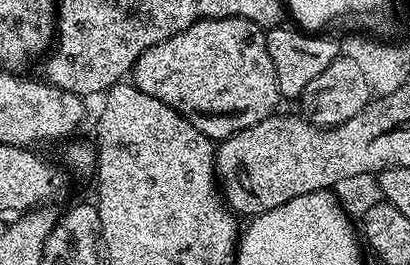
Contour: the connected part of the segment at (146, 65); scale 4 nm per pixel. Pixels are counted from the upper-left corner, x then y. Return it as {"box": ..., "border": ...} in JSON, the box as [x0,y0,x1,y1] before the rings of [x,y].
{"box":[129,18,281,126],"border":[[[203,18],[189,28],[153,44],[129,75],[141,92],[169,104],[184,116],[243,114],[243,126],[276,113],[281,95],[269,57],[264,27],[244,18]]]}

